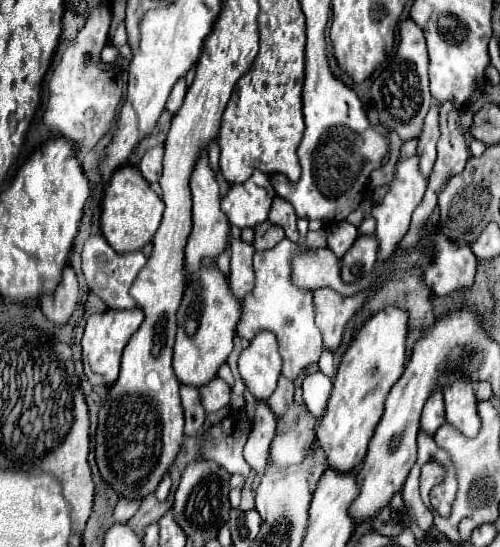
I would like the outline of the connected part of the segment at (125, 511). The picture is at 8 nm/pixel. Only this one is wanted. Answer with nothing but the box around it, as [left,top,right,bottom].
[114,498,138,522]

